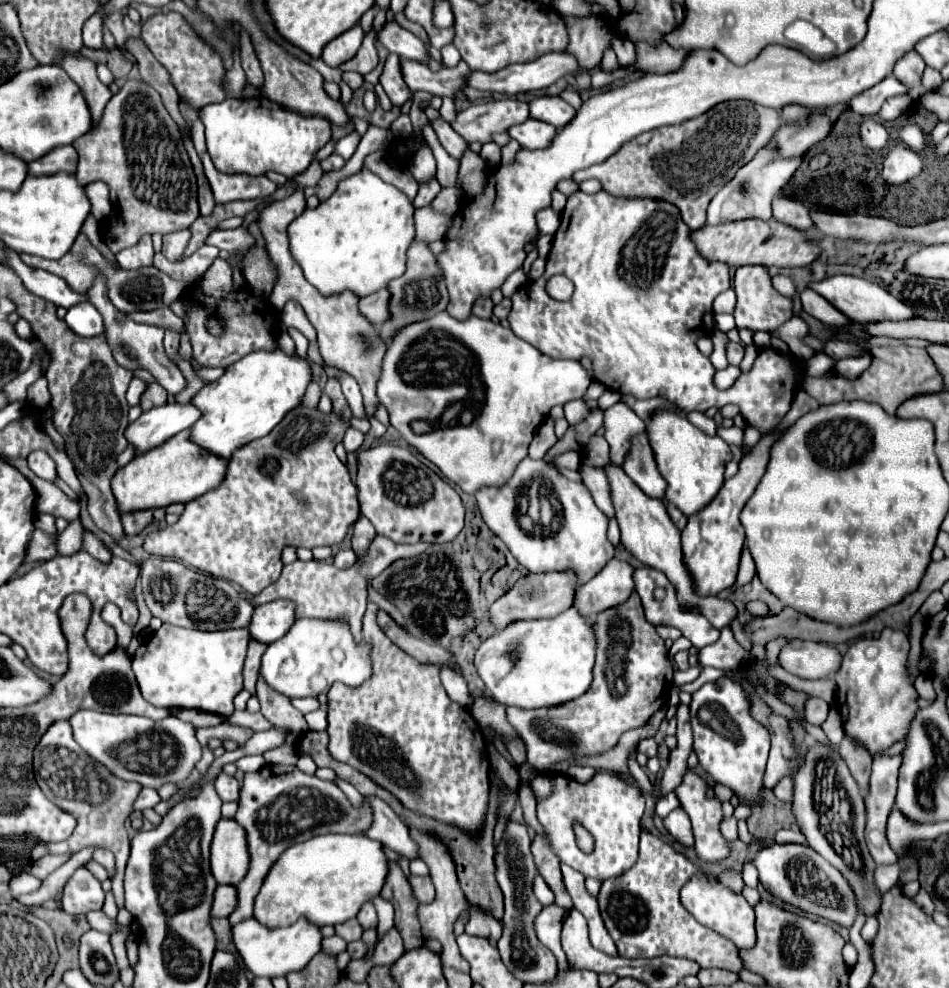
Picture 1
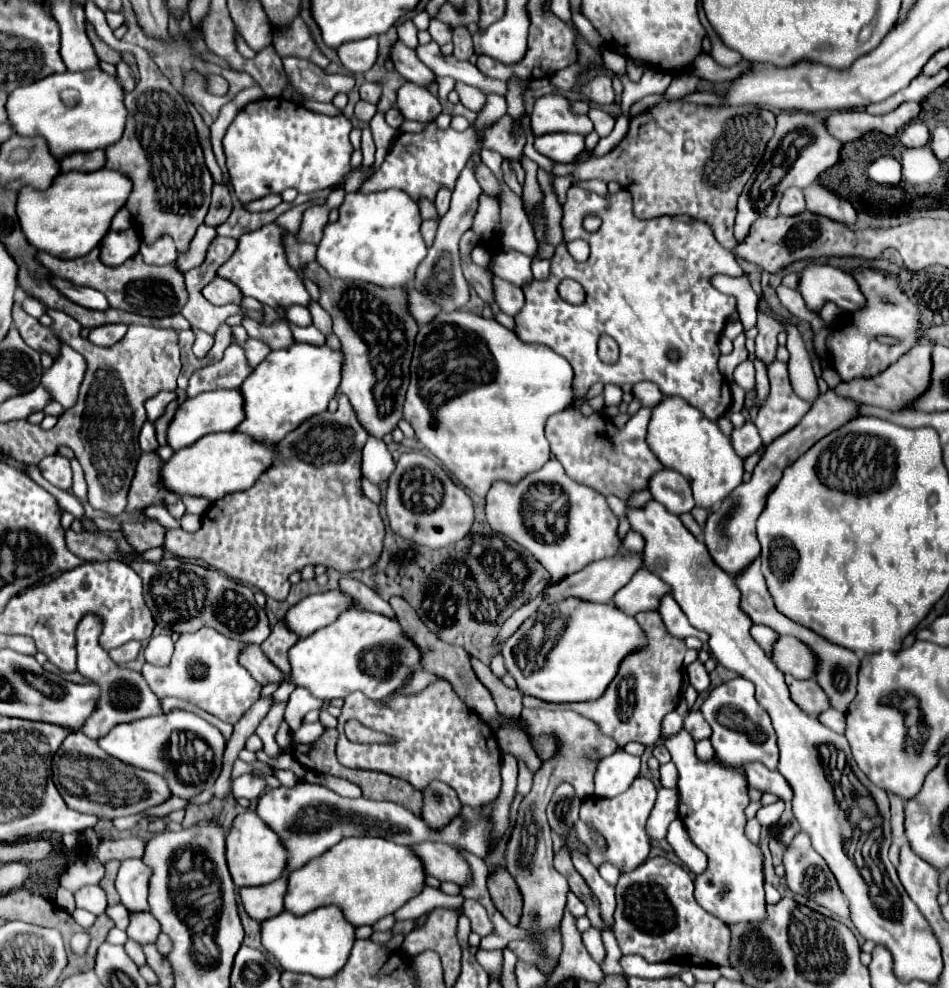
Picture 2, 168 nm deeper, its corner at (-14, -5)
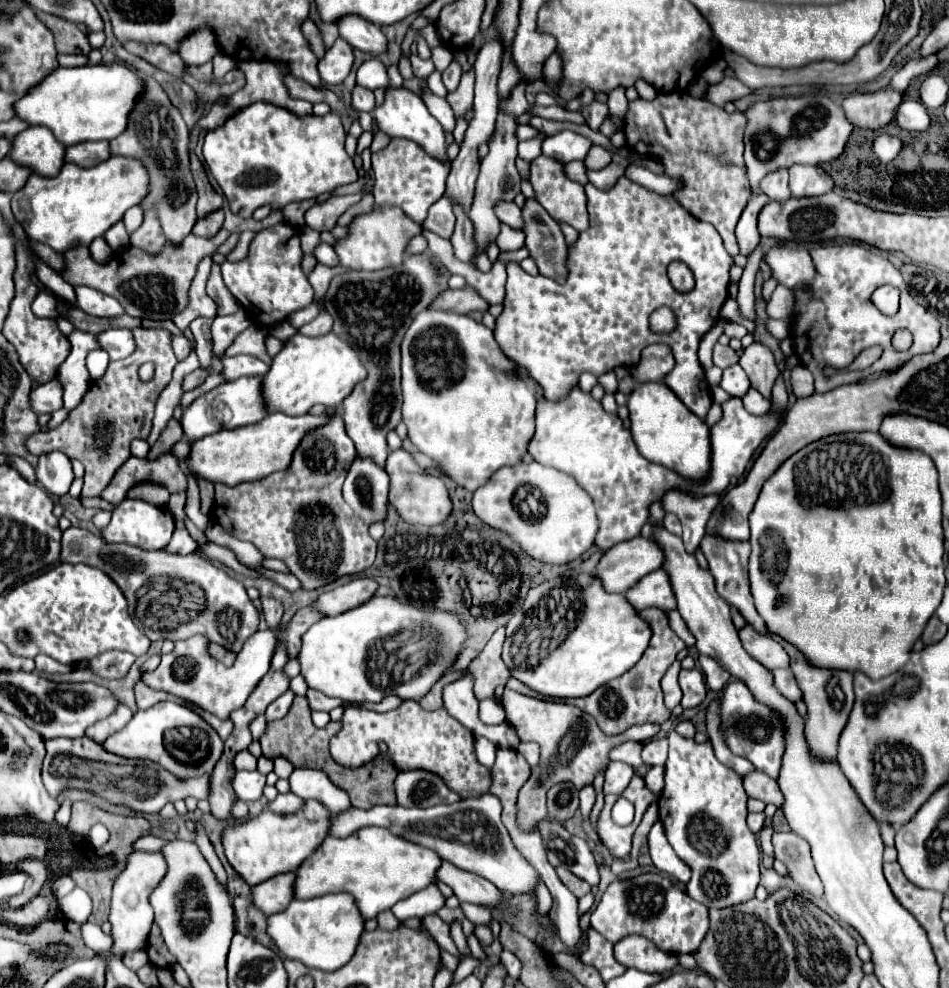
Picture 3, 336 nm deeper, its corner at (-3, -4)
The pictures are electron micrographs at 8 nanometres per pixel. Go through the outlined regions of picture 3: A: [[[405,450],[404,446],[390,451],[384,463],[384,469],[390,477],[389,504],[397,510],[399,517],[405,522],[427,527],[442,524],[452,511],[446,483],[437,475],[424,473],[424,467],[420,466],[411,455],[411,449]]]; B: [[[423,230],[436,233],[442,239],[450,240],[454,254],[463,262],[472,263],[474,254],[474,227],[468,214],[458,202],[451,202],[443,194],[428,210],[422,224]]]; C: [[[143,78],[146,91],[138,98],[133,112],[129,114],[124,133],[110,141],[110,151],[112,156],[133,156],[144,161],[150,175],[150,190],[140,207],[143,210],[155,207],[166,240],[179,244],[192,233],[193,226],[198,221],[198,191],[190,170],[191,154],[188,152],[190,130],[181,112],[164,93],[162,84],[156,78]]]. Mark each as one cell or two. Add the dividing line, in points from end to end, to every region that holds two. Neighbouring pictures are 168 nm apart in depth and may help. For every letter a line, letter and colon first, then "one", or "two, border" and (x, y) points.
A: one
B: two, border (452, 202), (451, 210), (455, 218), (455, 228), (451, 235), (451, 240)
C: one

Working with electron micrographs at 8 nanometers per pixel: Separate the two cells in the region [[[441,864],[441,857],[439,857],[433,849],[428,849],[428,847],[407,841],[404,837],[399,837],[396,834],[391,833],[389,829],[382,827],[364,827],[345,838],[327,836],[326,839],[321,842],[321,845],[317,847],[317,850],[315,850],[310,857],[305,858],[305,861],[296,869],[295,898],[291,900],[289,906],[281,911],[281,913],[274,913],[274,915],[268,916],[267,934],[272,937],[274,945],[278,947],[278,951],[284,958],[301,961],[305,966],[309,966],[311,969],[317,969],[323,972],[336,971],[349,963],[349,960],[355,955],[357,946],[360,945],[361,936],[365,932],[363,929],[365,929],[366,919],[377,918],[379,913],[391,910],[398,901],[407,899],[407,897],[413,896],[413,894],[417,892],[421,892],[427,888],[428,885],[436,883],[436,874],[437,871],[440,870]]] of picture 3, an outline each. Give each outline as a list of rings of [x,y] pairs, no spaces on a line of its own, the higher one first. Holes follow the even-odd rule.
[[[369,826],[349,837],[327,836],[317,850],[296,869],[295,898],[314,899],[334,893],[349,893],[366,919],[391,910],[398,901],[436,883],[442,859],[428,847],[407,841],[389,829]]]
[[[334,893],[314,899],[293,898],[289,906],[281,913],[268,916],[267,934],[272,937],[274,945],[284,958],[301,961],[311,969],[323,972],[333,972],[349,963],[360,945],[361,936],[364,934],[366,917],[356,905],[355,898],[349,893]]]

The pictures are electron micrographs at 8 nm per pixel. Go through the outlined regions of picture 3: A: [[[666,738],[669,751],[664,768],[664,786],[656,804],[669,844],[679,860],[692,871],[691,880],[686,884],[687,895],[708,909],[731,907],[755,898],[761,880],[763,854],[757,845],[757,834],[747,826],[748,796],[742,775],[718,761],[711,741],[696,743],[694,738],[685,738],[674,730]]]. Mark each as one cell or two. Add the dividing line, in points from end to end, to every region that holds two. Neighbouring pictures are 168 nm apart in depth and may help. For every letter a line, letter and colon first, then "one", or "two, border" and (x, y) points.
A: one

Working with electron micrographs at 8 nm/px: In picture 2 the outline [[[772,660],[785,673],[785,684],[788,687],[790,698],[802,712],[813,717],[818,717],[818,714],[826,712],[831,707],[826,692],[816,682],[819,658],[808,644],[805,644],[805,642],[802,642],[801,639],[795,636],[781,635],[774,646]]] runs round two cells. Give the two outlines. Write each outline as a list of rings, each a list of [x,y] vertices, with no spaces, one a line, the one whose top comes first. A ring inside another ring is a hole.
[[[781,635],[773,649],[772,660],[783,673],[799,680],[816,679],[819,658],[801,639]]]
[[[785,673],[785,684],[788,687],[790,698],[805,714],[818,717],[818,714],[826,712],[831,707],[826,692],[822,690],[816,679],[799,680]]]

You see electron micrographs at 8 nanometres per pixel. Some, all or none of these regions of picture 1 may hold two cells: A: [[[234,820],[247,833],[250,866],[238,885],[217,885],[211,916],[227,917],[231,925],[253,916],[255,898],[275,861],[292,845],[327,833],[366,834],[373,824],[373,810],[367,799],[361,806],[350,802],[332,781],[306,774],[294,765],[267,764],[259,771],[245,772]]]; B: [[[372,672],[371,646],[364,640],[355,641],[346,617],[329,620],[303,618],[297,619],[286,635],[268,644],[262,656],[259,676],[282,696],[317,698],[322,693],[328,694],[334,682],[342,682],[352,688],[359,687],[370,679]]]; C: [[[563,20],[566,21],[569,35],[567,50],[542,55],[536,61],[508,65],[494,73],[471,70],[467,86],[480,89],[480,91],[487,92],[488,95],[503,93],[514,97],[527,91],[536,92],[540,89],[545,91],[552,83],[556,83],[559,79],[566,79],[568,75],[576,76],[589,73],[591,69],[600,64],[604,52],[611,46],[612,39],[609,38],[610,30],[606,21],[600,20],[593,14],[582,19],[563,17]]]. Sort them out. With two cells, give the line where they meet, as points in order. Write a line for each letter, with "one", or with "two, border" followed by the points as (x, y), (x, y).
A: two, border (237, 885), (237, 906), (227, 917)
B: one
C: two, border (567, 50), (577, 64), (572, 74)

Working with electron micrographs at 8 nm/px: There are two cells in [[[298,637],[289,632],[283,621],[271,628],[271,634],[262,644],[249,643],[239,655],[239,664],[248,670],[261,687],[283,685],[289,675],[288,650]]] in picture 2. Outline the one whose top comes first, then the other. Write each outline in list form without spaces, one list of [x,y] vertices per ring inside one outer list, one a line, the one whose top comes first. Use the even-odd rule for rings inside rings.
[[[278,621],[271,628],[271,634],[267,640],[264,640],[259,646],[272,665],[285,675],[289,675],[288,650],[294,646],[297,640],[298,637],[287,630],[284,622]]]
[[[249,643],[239,655],[239,664],[248,670],[261,687],[283,685],[285,681],[286,675],[268,661],[259,645]]]

